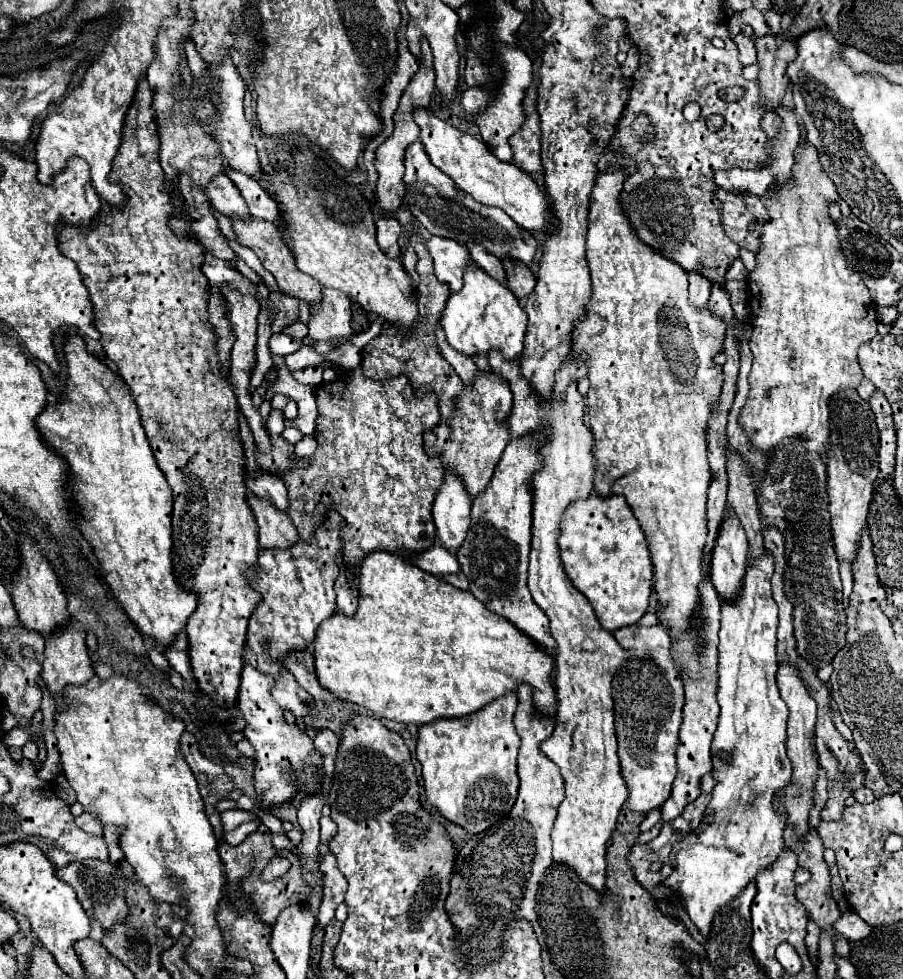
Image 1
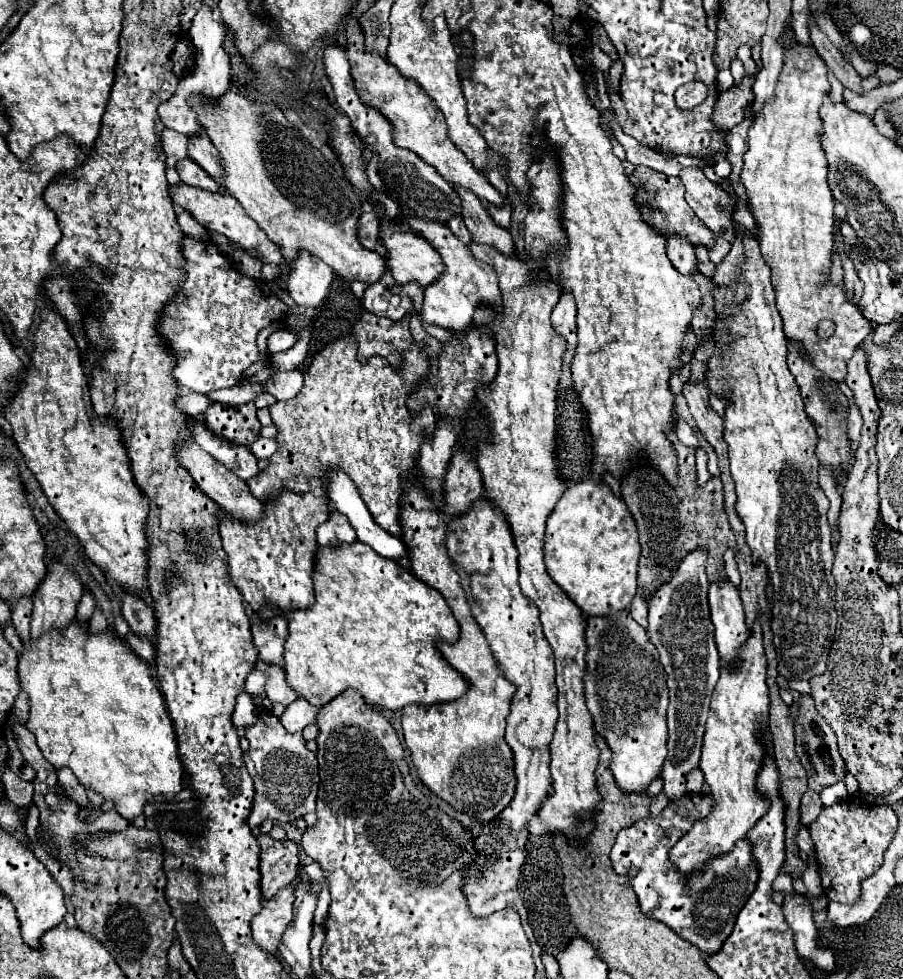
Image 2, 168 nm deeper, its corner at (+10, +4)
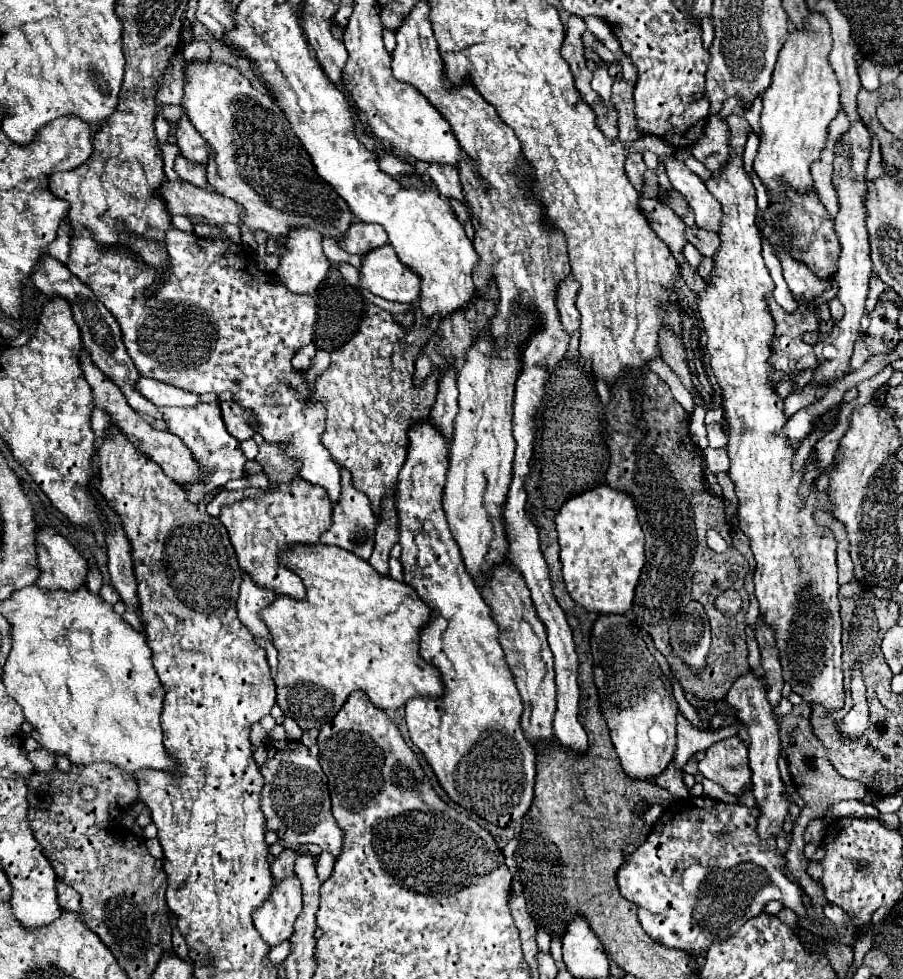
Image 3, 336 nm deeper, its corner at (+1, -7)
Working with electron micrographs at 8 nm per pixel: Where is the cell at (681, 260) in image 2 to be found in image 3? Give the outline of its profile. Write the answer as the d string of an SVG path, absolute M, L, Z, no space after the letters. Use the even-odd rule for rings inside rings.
M638 198L638 208L650 222L652 230L668 244L672 256L678 260L678 264L686 264L686 258L682 256L682 246L688 242L684 236L686 224L678 214L674 214L668 206L658 204L658 200L650 198Z

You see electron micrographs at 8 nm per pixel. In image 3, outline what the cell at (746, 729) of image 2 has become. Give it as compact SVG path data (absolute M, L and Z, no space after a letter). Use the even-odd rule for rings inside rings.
M738 736L720 740L706 750L698 762L698 770L720 784L728 794L738 796L750 784L748 748Z

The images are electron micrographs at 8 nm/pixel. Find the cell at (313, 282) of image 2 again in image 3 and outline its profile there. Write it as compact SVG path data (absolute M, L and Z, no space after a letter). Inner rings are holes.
M296 228L288 234L286 254L280 258L276 276L294 294L316 294L324 282L330 262L322 252L318 236L312 228Z

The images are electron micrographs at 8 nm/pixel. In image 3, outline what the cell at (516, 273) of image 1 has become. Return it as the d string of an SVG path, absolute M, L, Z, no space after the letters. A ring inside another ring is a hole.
M430 162L428 174L430 174L432 182L436 184L436 188L440 190L442 196L452 196L452 198L458 198L458 200L466 202L464 196L462 196L462 188L460 188L460 180L458 180L458 170L456 170L456 166Z

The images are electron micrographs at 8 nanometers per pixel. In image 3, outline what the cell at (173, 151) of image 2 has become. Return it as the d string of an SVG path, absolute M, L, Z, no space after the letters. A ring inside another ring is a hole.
M158 112L156 116L158 116L158 118L154 120L154 126L156 126L156 138L158 138L160 142L166 142L166 140L168 140L168 134L170 134L170 126L168 126L168 122L164 120L162 112Z

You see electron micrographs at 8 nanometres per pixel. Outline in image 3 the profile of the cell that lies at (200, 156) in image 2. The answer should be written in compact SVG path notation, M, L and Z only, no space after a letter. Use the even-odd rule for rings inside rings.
M182 116L178 120L178 126L176 126L176 134L174 136L176 136L176 144L180 148L180 154L184 154L190 160L198 160L200 164L206 164L208 154L210 154L208 144L198 134L198 130L192 126L192 122L186 116Z

